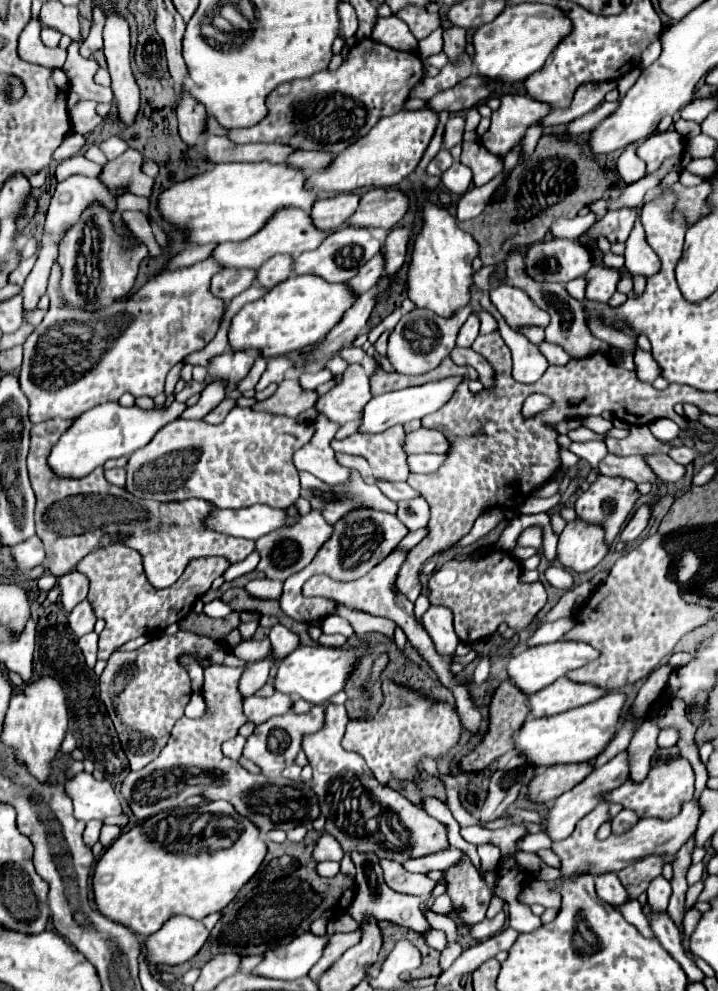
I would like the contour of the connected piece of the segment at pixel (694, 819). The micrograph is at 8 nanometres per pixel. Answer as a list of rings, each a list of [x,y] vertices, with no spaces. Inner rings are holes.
[[[693,799],[690,802],[684,802],[678,816],[674,816],[670,820],[655,817],[642,818],[624,834],[610,834],[606,840],[596,840],[598,828],[605,822],[610,822],[609,807],[608,802],[598,804],[588,816],[584,816],[576,824],[576,830],[566,840],[554,842],[554,850],[556,850],[556,854],[560,856],[560,862],[562,862],[564,880],[570,878],[576,872],[584,872],[584,868],[592,868],[592,874],[618,872],[618,870],[626,868],[628,864],[632,864],[636,860],[654,856],[656,852],[660,852],[660,856],[676,854],[682,848],[682,844],[696,832],[702,813],[699,801]]]

